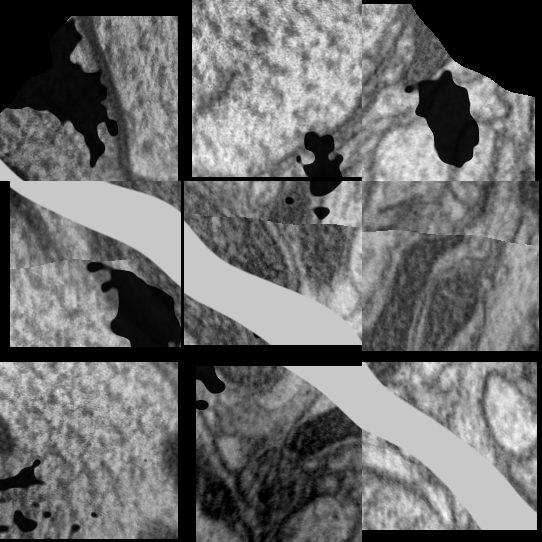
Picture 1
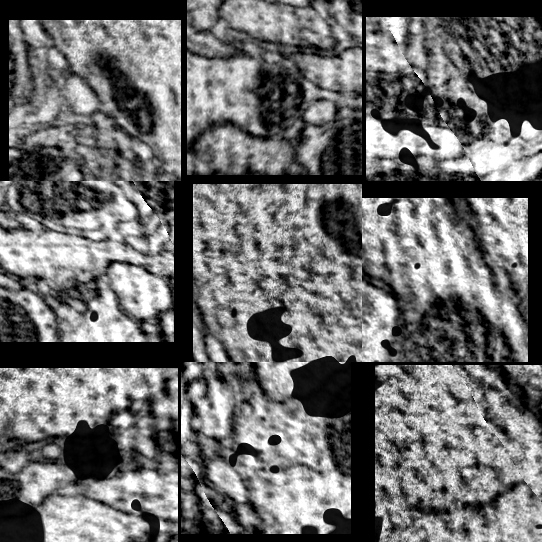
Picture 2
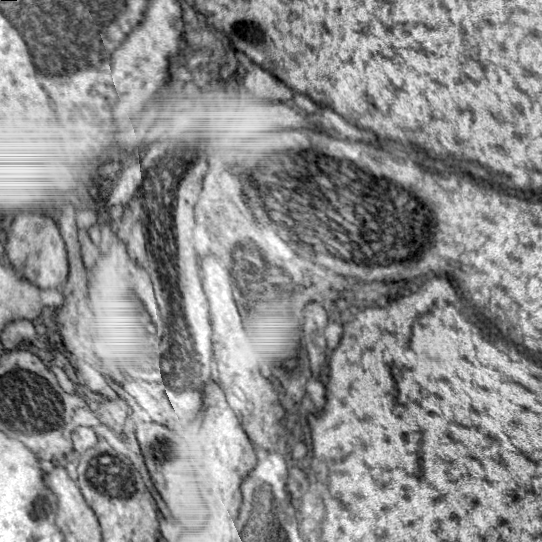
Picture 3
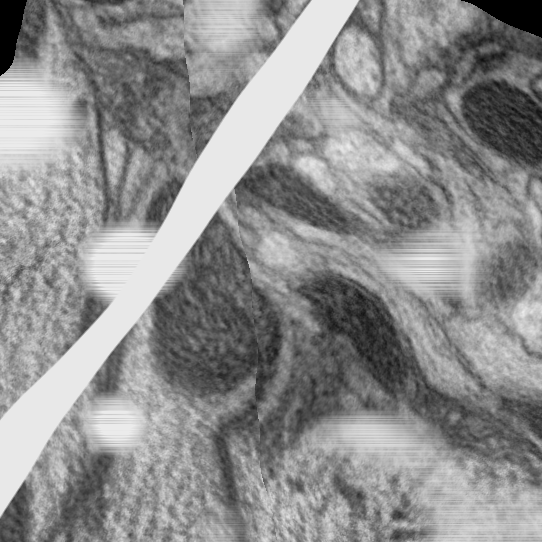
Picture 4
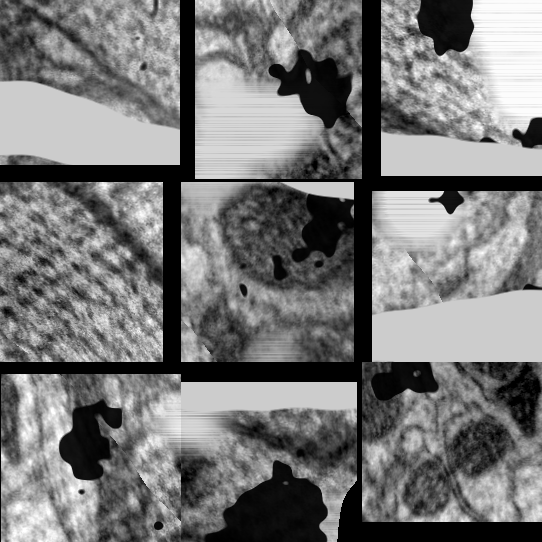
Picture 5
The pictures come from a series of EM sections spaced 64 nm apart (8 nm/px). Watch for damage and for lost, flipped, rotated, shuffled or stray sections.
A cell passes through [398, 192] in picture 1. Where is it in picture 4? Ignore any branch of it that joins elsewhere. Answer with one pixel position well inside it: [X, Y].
[495, 357]

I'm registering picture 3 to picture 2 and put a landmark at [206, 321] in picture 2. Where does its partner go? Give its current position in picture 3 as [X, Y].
[383, 136]

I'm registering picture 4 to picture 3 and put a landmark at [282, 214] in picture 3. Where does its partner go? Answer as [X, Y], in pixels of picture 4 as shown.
[235, 268]

